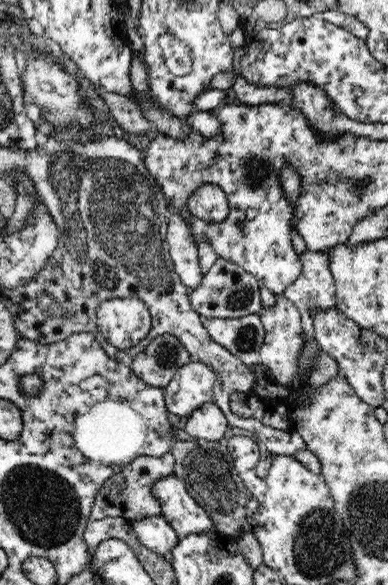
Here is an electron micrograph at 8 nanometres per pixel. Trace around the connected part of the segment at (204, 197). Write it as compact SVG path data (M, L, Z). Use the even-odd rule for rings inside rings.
M215 183L199 186L188 198L187 207L191 215L211 223L225 220L229 212L226 194Z

